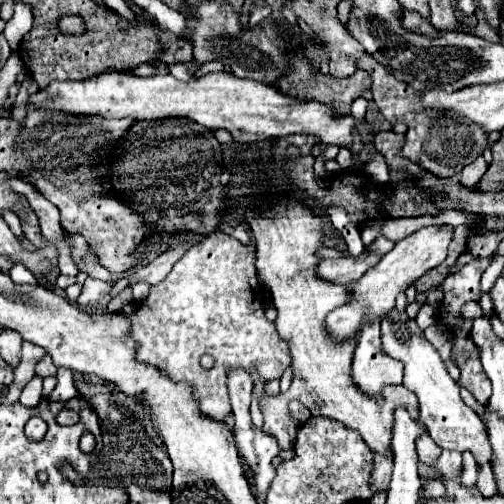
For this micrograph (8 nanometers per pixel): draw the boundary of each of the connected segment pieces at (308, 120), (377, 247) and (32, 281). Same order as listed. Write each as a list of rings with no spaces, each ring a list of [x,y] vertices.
[[[105,73],[85,81],[53,81],[45,91],[29,99],[31,109],[63,111],[69,115],[99,115],[105,119],[165,119],[189,117],[207,129],[229,129],[239,143],[263,141],[285,135],[317,135],[321,143],[349,147],[355,121],[345,115],[337,117],[317,101],[299,101],[283,95],[271,85],[253,79],[237,79],[233,73],[207,73],[191,81],[179,81],[173,75],[137,77],[131,73]]]
[[[383,236],[377,237],[377,239],[367,248],[368,254],[377,254],[383,256],[385,253],[393,249],[395,243],[388,240]]]
[[[15,265],[9,271],[9,277],[13,277],[13,281],[17,281],[21,285],[39,285],[39,279],[33,277],[33,273],[29,273],[23,265]]]

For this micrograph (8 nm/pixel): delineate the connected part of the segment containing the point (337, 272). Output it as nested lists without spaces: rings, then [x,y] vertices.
[[[363,253],[361,257],[337,257],[337,259],[323,259],[317,265],[317,277],[323,281],[331,281],[337,285],[349,285],[351,281],[359,279],[367,269],[371,269],[379,261],[377,255]]]

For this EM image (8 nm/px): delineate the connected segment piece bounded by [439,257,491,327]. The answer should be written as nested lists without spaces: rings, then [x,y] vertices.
[[[491,257],[485,259],[473,259],[467,265],[463,265],[457,273],[451,273],[443,281],[443,303],[439,307],[439,317],[449,327],[461,325],[459,309],[465,301],[477,301],[479,299],[479,279],[483,271],[489,267]]]

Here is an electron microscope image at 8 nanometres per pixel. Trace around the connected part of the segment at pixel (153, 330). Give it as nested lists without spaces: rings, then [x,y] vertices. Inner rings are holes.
[[[211,233],[203,243],[189,249],[171,269],[171,273],[157,285],[151,287],[143,301],[131,301],[131,313],[121,311],[131,323],[127,337],[137,343],[137,361],[153,365],[163,371],[171,381],[185,381],[193,387],[193,397],[205,417],[227,423],[231,415],[231,403],[227,393],[227,377],[233,369],[247,373],[257,371],[261,379],[279,379],[281,373],[291,365],[289,347],[275,331],[275,325],[265,317],[261,285],[255,269],[255,245],[241,245],[237,239],[225,233]],[[211,355],[215,365],[211,369],[201,367],[201,357]]]

